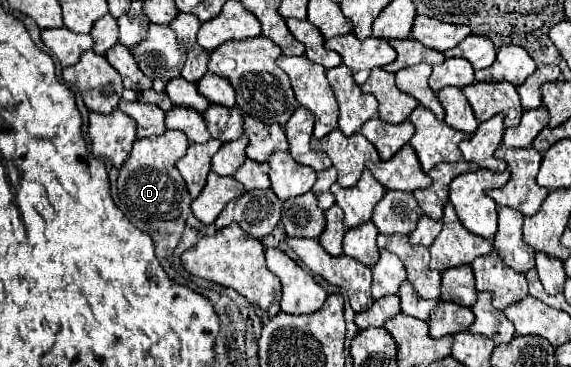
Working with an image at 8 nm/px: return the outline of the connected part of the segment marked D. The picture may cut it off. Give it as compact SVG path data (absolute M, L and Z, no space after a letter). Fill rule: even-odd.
M164 131L158 137L150 139L136 139L132 153L128 161L122 165L120 175L118 175L118 207L128 215L136 217L132 223L142 231L144 227L138 225L138 221L144 219L174 219L180 217L186 209L190 209L192 197L186 189L186 183L182 175L176 169L176 161L186 153L188 149L188 139L182 131Z

